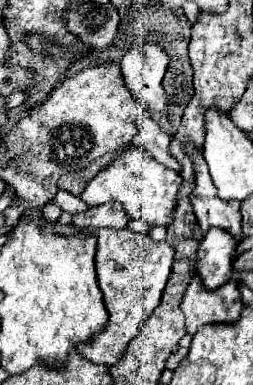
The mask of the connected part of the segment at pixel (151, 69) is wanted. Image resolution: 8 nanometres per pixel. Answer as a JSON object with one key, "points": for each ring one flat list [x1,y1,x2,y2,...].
{"points":[[135,42,121,60,121,74,133,96,155,112,155,118,165,132,173,134,165,112,165,90,161,86,169,60,169,54,161,46]]}

